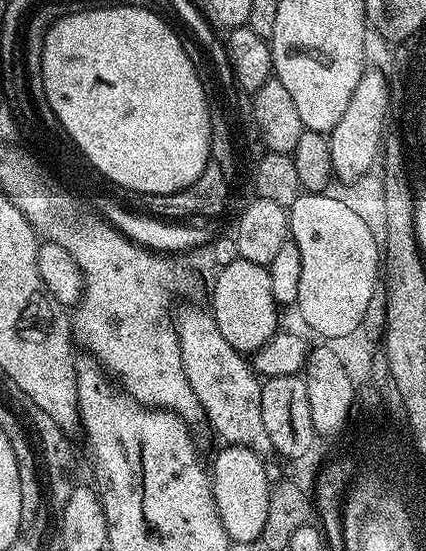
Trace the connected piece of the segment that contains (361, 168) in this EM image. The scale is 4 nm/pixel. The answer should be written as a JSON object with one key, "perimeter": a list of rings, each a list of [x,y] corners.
{"perimeter":[[[367,69],[359,77],[359,85],[355,85],[347,110],[343,112],[343,117],[339,117],[339,125],[335,125],[335,129],[327,135],[333,174],[338,180],[342,179],[342,184],[354,183],[374,170],[373,162],[376,164],[382,154],[385,118],[388,115],[389,83],[379,72]]]}

